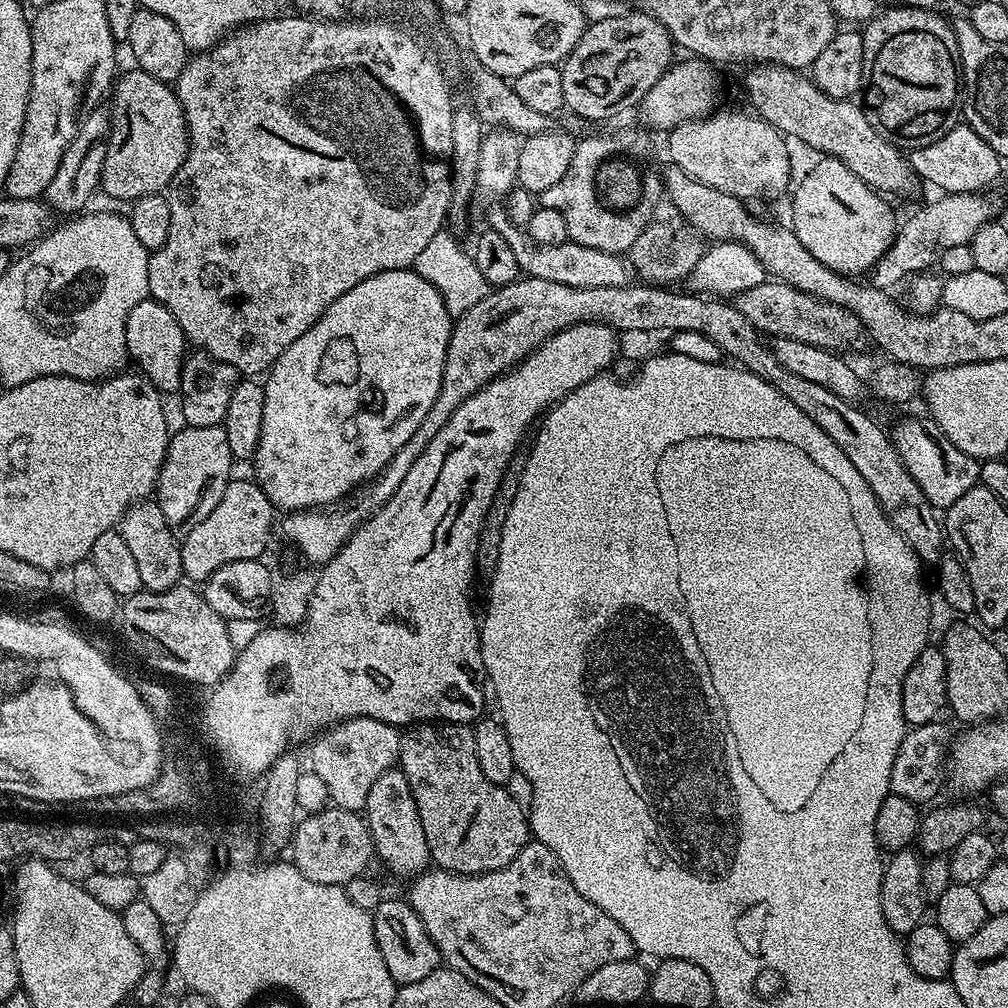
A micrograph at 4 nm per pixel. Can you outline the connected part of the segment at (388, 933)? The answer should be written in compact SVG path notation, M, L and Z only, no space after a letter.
M381 899L379 906L372 912L374 922L374 938L378 942L378 950L382 950L382 962L386 962L386 970L390 970L390 978L394 978L397 986L419 982L434 969L441 967L442 957L438 946L426 934L426 926L422 926L422 918L407 899Z

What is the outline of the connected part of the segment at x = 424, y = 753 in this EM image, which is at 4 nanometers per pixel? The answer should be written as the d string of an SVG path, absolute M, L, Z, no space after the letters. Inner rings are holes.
M421 722L413 724L400 737L400 759L398 761L400 771L406 774L406 782L414 794L414 802L418 806L418 818L422 818L422 830L426 830L426 846L430 846L432 864L438 868L444 868L447 872L456 872L459 876L481 876L484 872L493 872L504 868L530 843L530 825L528 812L508 793L509 789L503 784L495 784L482 774L478 766L478 758L474 754L474 734L467 724L449 724L447 722Z

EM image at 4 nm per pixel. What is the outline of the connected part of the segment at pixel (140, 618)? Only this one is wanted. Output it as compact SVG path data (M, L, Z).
M184 587L165 592L142 590L127 597L122 604L124 640L150 667L192 684L215 686L232 669L238 650L230 642L228 621L205 602L197 589Z

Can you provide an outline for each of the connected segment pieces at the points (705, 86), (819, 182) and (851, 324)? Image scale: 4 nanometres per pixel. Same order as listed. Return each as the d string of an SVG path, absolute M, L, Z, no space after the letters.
M684 59L688 60L669 66L662 74L662 78L658 78L658 82L654 82L654 86L650 86L650 90L640 101L638 112L644 115L649 129L671 130L682 122L700 120L703 116L710 116L717 111L719 104L716 103L720 100L720 80L716 77L717 69L707 60Z
M824 156L804 177L792 196L792 232L830 270L849 278L871 273L896 237L898 219L881 193L869 188L854 170L833 156Z
M765 280L734 298L736 309L749 318L757 331L771 337L788 337L796 341L809 342L819 348L846 352L848 348L862 349L868 335L861 320L852 312L837 304L827 303L816 296L798 291L784 281Z

